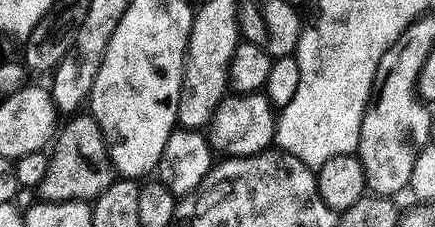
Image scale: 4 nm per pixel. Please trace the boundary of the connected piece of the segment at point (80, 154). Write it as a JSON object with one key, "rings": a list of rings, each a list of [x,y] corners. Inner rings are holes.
{"rings":[[[87,112],[76,113],[64,122],[67,123],[58,127],[50,147],[49,172],[37,188],[38,197],[45,202],[87,202],[99,198],[117,178],[101,128]]]}

